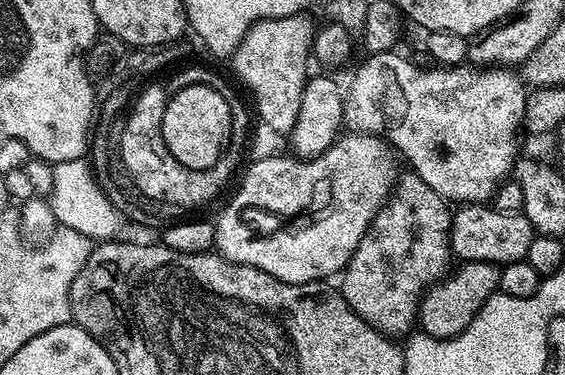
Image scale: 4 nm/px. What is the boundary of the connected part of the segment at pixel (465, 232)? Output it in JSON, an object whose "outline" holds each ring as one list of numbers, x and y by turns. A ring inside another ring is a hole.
{"outline":[[466,203,455,210,449,233,451,252,462,261,486,261,495,265,523,261,528,256,535,229,523,213,502,213,484,203]]}

